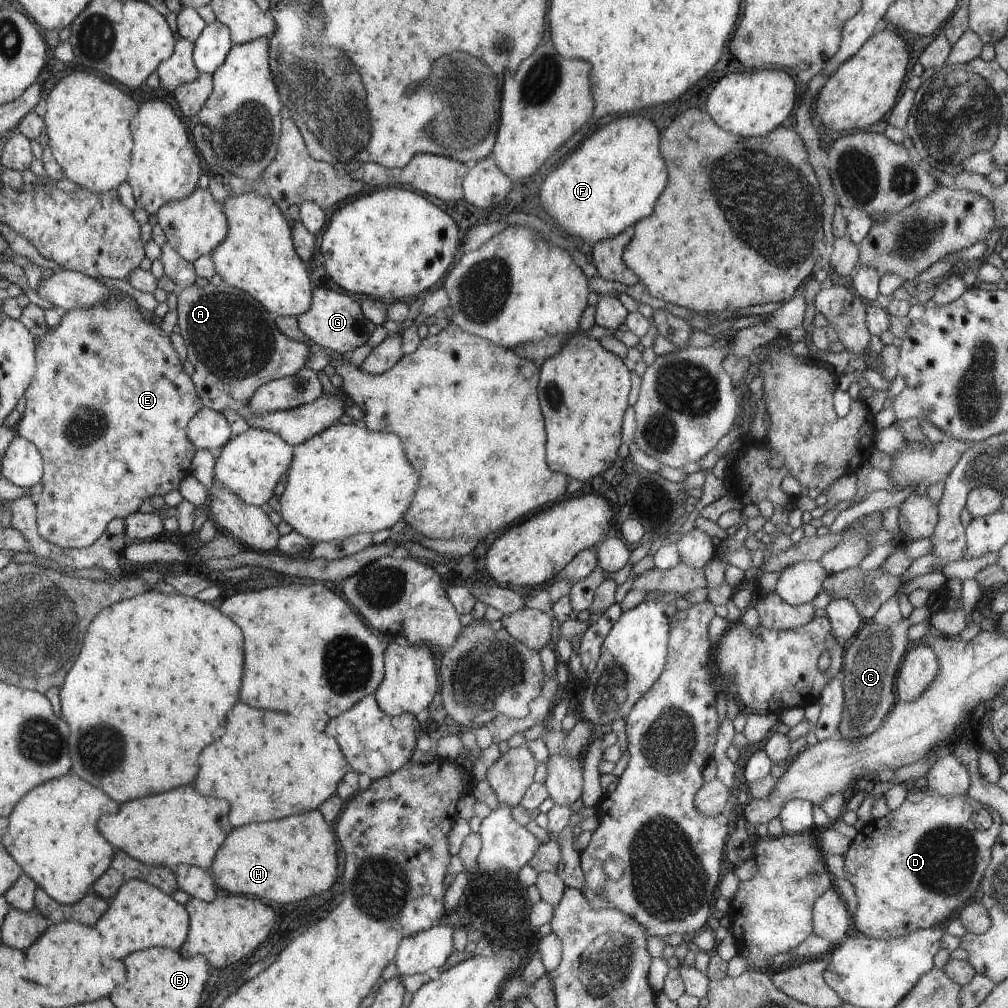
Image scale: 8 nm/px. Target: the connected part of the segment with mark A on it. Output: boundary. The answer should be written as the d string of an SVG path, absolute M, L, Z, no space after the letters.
M164 244L161 250L162 256L159 260L164 265L162 266L164 275L182 288L177 295L177 325L188 350L187 360L194 366L192 379L195 380L195 387L198 388L199 395L202 397L203 407L220 413L224 410L235 410L238 413L238 410L246 406L246 402L250 403L252 396L260 386L272 380L297 375L302 368L306 368L306 360L310 358L310 354L321 349L315 344L310 346L308 342L300 342L300 340L292 340L284 336L283 332L276 327L275 316L243 291L227 286L225 283L221 283L220 286L209 283L208 286L198 288L194 285L198 276L192 266L193 263L184 260L170 244Z

